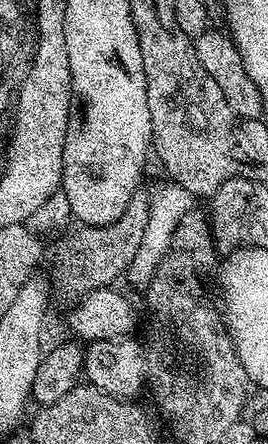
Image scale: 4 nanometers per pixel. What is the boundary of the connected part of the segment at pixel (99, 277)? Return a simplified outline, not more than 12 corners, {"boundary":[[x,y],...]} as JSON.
{"boundary":[[150,194],[115,223],[80,226],[55,251],[54,290],[70,301],[126,276]]}

